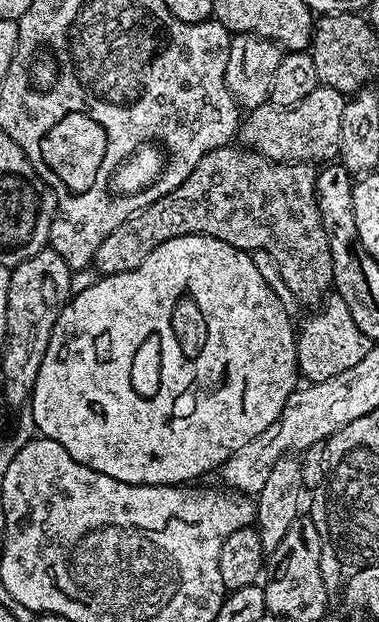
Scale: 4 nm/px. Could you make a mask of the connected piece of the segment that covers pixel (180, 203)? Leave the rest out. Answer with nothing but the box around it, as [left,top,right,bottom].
[92,143,332,307]

